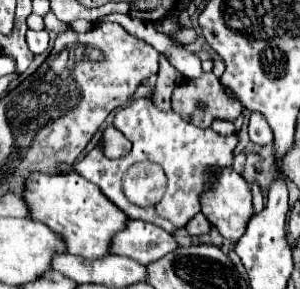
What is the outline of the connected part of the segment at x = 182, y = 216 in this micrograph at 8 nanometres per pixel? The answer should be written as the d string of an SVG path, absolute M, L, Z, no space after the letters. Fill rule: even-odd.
M151 97L137 99L131 105L117 111L113 125L119 127L129 141L133 141L131 153L112 160L104 157L104 161L87 161L85 155L85 159L77 161L73 169L87 181L95 183L101 189L101 193L111 203L115 203L129 219L143 219L155 223L171 235L177 229L185 227L187 221L199 213L199 193L203 191L203 187L207 187L207 177L203 173L205 167L229 167L233 163L233 149L237 145L237 137L221 137L219 133L211 133L211 129L199 129L193 123L183 121L175 111L159 111L151 103ZM139 161L157 163L167 175L167 193L153 207L137 207L125 197L123 191L119 191L127 167Z

